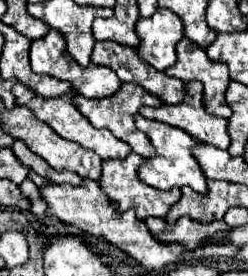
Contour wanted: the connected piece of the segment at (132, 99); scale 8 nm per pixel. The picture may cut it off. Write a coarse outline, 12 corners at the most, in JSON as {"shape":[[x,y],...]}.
{"shape":[[136,84],[116,96],[74,104],[96,128],[108,128],[134,152],[156,156],[148,136],[134,126],[142,106],[162,100]]}

